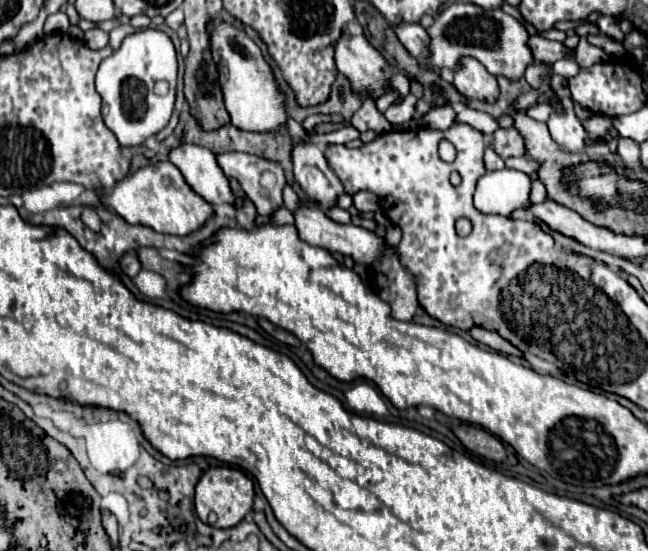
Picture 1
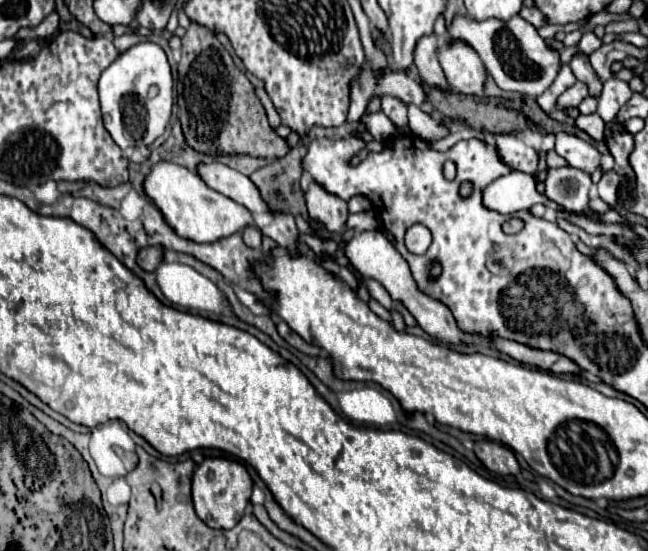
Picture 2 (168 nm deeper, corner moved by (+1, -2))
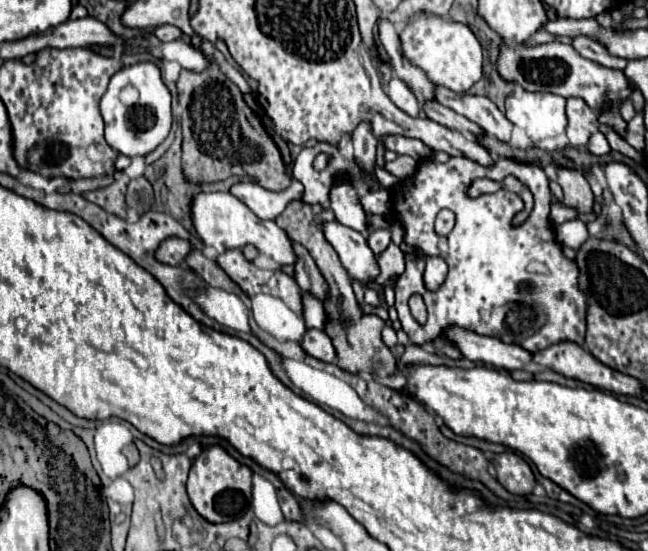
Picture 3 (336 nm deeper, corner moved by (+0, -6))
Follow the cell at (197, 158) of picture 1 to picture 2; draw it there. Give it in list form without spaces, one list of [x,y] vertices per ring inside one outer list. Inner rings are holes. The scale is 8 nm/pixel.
[[[223,163],[199,165],[199,175],[211,189],[245,205],[251,211],[259,229],[272,223],[276,212],[261,199],[257,185],[247,175],[241,175],[239,171],[233,171],[231,167],[225,167]]]

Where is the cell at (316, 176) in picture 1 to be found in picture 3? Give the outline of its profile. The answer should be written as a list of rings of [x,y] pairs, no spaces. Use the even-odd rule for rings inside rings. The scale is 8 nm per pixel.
[[[334,221],[322,223],[322,233],[326,241],[334,247],[338,253],[344,269],[350,273],[352,279],[358,279],[360,283],[368,283],[374,279],[378,271],[378,263],[372,255],[372,251],[366,245],[366,239],[362,233]]]

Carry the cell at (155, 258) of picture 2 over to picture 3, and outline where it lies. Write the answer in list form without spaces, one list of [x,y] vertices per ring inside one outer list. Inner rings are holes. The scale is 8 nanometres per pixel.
[[[170,237],[170,239],[160,243],[160,247],[156,251],[156,259],[160,263],[166,263],[166,265],[180,265],[184,261],[184,257],[190,253],[190,249],[192,247],[188,241]]]

